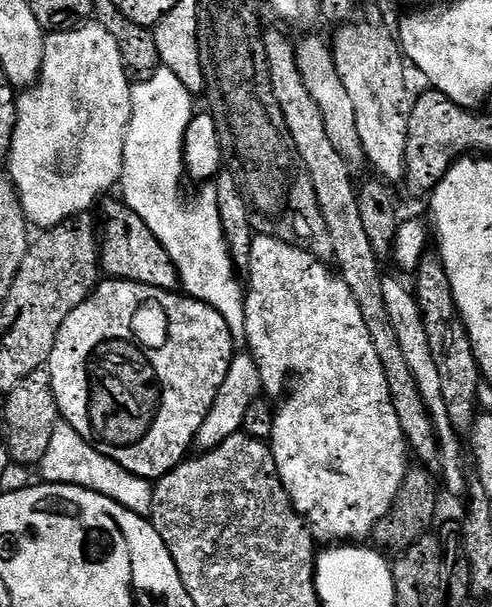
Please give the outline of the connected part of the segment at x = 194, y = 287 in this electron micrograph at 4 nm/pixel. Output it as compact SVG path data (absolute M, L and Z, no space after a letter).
M155 73L147 82L134 84L132 86L132 117L129 122L128 129L125 130L124 137L124 163L121 170L121 178L119 180L119 195L122 202L127 204L137 216L143 218L144 224L151 229L151 233L155 234L156 240L163 245L167 250L168 256L171 257L172 263L175 265L178 274L178 282L182 287L182 290L189 295L192 299L197 299L201 303L207 304L211 308L215 308L217 312L227 321L228 329L235 337L241 337L245 334L246 315L245 315L245 296L246 292L244 286L239 283L240 276L235 270L235 266L232 261L232 257L229 253L229 247L226 243L226 237L224 235L224 229L219 213L218 205L218 193L216 186L209 185L205 188L197 197L195 203L185 203L183 199L183 179L185 180L186 166L184 162L184 146L185 135L188 129L188 125L193 120L195 114L195 108L193 108L193 101L189 93L190 88L183 82L179 81L177 77L168 73Z

